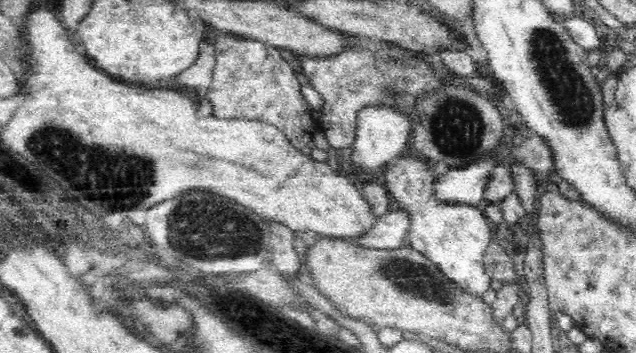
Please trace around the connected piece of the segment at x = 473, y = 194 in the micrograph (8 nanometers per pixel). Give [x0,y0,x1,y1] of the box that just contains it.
[433,155,500,207]

